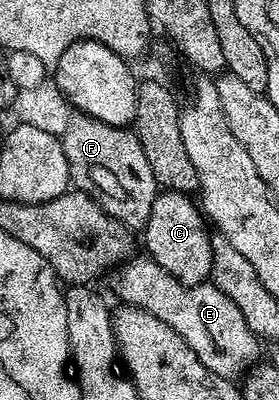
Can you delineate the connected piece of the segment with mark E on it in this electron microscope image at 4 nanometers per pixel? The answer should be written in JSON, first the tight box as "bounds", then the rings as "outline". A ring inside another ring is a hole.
{"bounds":[112,259,259,381],"outline":[[[137,259],[126,260],[112,273],[112,276],[114,275],[113,288],[117,291],[122,305],[142,308],[147,314],[167,322],[167,326],[174,328],[187,342],[187,346],[191,346],[191,350],[195,350],[199,362],[203,362],[203,366],[207,366],[207,370],[219,374],[224,380],[236,381],[238,377],[258,363],[257,344],[259,345],[259,337],[249,329],[243,314],[239,314],[239,308],[235,306],[235,302],[231,302],[231,298],[227,298],[227,294],[223,294],[223,290],[219,290],[212,282],[188,288],[186,284],[179,282],[171,274],[167,274],[167,270],[163,270],[163,266],[159,266],[153,260]]]}

